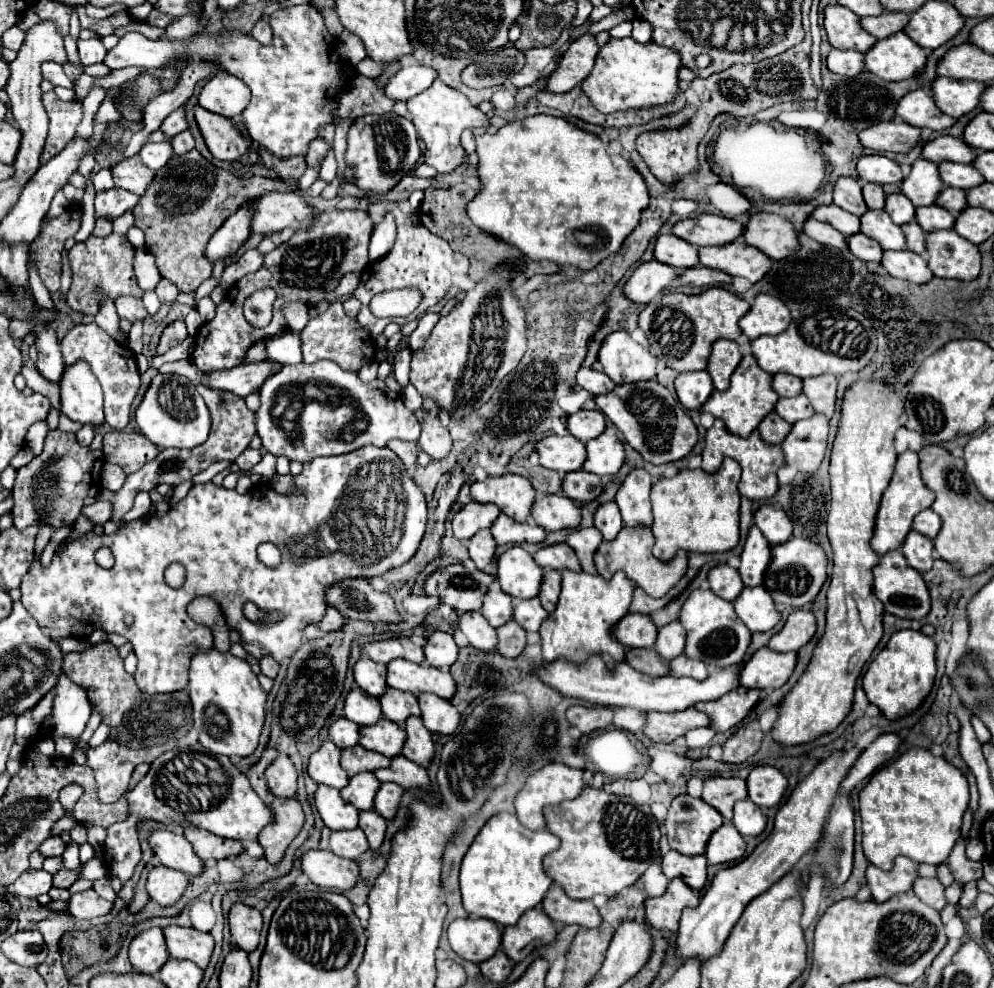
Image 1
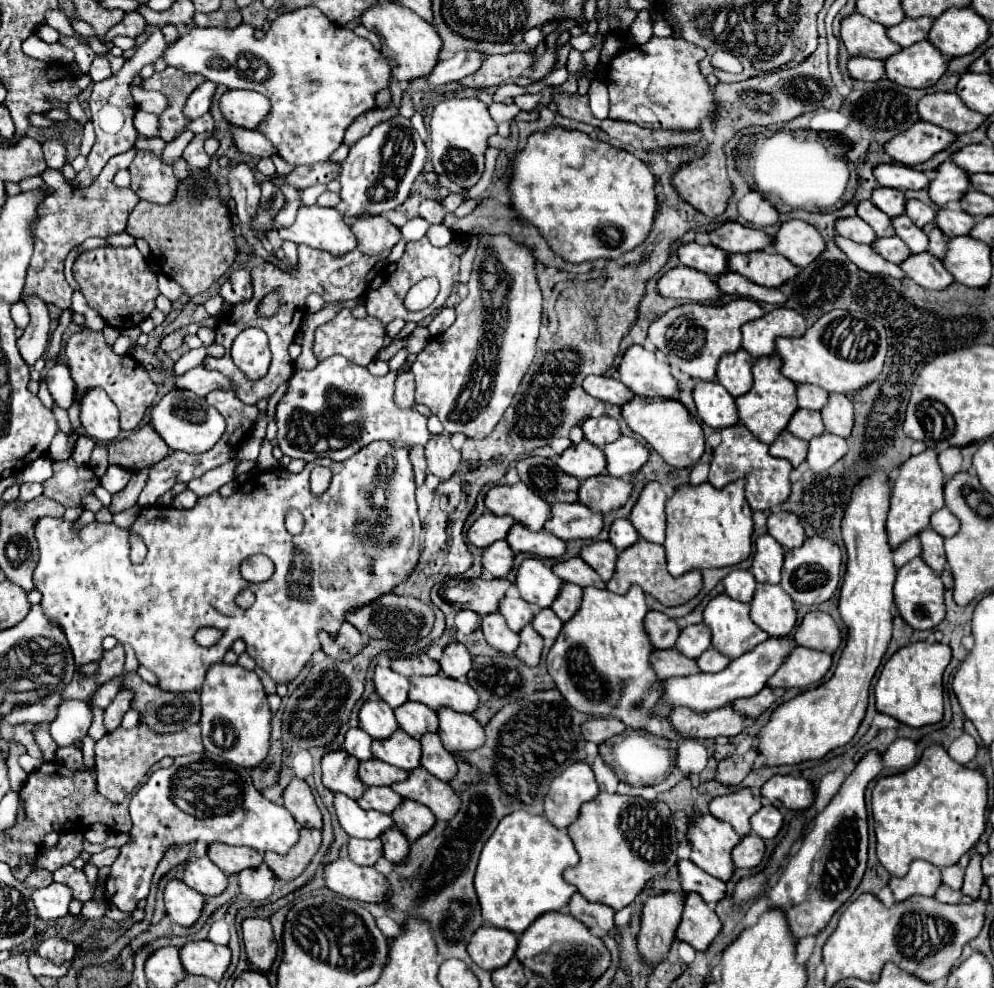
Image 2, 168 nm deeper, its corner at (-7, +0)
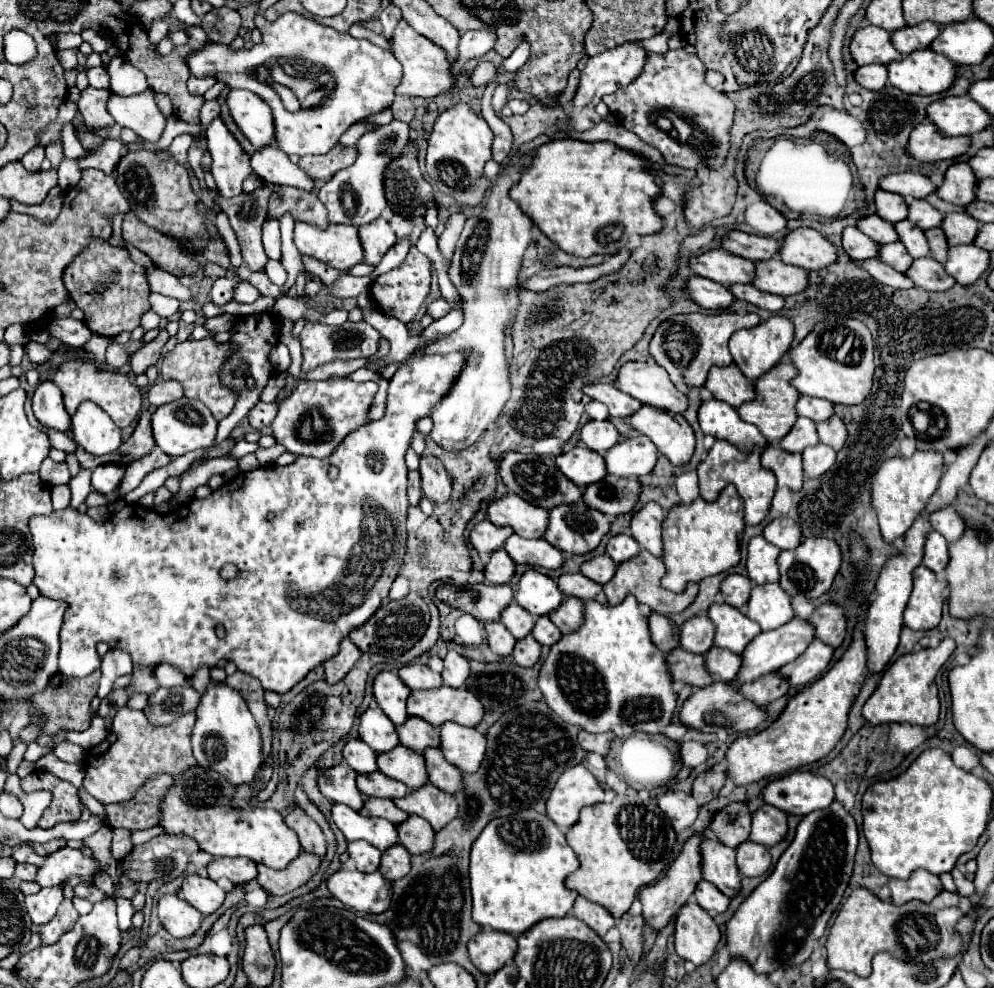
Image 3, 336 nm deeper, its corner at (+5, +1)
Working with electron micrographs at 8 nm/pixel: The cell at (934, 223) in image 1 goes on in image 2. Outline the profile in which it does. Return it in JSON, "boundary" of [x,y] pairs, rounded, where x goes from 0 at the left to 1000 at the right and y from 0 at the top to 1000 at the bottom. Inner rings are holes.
{"boundary":[[[949,210],[943,212],[941,228],[949,234],[951,240],[963,240],[963,238],[975,238],[977,230],[981,228],[981,222],[971,214],[957,214]]]}

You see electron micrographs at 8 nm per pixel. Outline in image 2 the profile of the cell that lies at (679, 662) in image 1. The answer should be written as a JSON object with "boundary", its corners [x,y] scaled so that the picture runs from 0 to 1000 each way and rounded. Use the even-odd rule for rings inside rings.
{"boundary":[[[711,657],[705,665],[701,665],[701,673],[707,681],[721,681],[733,673],[733,665],[721,661],[719,657]]]}

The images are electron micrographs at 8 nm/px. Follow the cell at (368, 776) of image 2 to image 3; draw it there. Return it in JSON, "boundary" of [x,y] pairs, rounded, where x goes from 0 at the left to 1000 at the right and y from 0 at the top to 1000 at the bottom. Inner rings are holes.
{"boundary":[[[375,781],[375,783],[361,783],[359,785],[359,798],[367,804],[367,806],[375,806],[375,808],[391,808],[391,810],[399,810],[403,806],[409,806],[409,796],[387,787],[387,783],[383,781]]]}

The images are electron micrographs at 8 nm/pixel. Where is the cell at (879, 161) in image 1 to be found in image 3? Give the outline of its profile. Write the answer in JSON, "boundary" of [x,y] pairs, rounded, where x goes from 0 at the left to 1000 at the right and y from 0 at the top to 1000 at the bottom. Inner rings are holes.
{"boundary":[[[906,174],[894,176],[886,182],[886,190],[906,196],[910,200],[931,200],[943,192],[943,188],[925,174]]]}

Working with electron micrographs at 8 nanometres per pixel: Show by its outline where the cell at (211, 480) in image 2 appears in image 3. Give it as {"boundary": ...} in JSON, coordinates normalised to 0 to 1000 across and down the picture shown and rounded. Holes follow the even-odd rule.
{"boundary":[[[242,445],[242,447],[238,447],[238,449],[236,449],[236,453],[234,453],[230,460],[232,460],[232,462],[236,462],[236,464],[242,464],[242,462],[246,462],[246,460],[257,457],[259,453],[261,453],[261,449],[253,449],[253,447]]]}

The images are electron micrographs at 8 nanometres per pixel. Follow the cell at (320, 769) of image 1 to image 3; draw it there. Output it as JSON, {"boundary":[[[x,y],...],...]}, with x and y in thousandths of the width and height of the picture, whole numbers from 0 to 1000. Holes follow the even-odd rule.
{"boundary":[[[341,773],[337,777],[325,779],[319,791],[321,791],[321,800],[331,810],[349,814],[355,820],[363,820],[367,806],[361,802],[357,787],[359,787],[359,781],[355,781],[355,777],[351,777],[349,773]]]}

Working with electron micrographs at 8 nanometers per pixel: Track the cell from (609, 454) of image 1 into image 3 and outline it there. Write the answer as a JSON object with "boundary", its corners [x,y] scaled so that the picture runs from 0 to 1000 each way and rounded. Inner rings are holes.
{"boundary":[[[651,441],[627,445],[609,460],[611,478],[617,482],[649,482],[657,478],[663,455]]]}

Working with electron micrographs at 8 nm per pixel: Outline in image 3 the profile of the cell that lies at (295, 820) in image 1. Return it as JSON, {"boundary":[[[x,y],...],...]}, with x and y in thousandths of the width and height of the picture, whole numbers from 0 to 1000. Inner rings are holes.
{"boundary":[[[303,862],[301,868],[295,870],[287,881],[275,881],[275,879],[261,874],[259,893],[273,907],[285,907],[285,905],[295,903],[301,897],[309,895],[319,885],[321,874],[323,874],[321,868],[311,862]]]}

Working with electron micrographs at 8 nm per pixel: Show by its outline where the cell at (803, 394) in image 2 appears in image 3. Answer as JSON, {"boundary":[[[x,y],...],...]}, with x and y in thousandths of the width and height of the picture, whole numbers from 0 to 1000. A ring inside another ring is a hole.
{"boundary":[[[806,401],[802,407],[802,419],[810,421],[814,425],[820,425],[820,427],[830,427],[830,425],[834,425],[834,421],[840,419],[840,415],[834,405]]]}

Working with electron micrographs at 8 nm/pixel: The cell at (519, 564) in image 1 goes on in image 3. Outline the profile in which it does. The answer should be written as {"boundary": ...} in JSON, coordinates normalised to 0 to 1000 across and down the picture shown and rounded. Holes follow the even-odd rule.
{"boundary":[[[532,577],[522,587],[522,597],[518,607],[536,623],[548,623],[564,613],[568,607],[566,599],[560,595],[560,589],[546,579]]]}

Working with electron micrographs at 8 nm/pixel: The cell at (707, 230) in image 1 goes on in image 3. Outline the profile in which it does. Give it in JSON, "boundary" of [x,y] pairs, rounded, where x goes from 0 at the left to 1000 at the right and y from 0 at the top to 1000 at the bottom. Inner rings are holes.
{"boundary":[[[733,235],[727,243],[727,253],[733,253],[745,261],[758,263],[758,265],[766,265],[766,263],[774,263],[778,259],[782,259],[786,251],[786,245],[782,245],[780,241],[772,241],[772,239],[760,239],[760,237],[749,237],[749,235]]]}

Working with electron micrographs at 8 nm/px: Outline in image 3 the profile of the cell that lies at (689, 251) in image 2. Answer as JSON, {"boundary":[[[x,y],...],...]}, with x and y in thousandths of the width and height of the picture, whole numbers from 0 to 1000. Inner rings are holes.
{"boundary":[[[715,253],[695,261],[695,273],[707,281],[719,283],[733,291],[733,287],[756,287],[760,279],[760,267],[731,253]]]}

